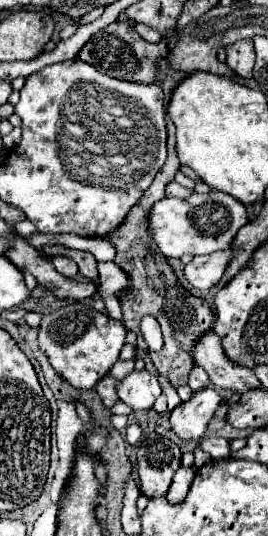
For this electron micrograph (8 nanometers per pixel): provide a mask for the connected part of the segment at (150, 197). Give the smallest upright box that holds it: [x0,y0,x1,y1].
[111,119,213,387]

